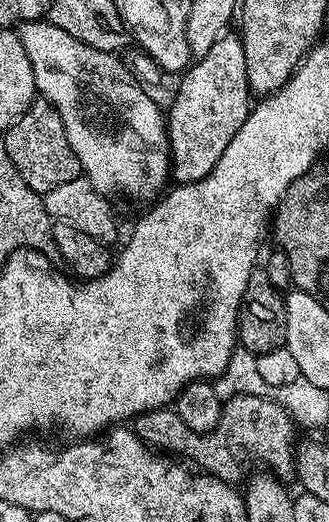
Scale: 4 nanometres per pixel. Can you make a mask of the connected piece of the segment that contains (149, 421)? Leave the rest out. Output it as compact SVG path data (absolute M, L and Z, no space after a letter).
M257 395L233 396L224 401L217 428L213 428L207 434L198 434L185 428L181 416L177 416L171 408L149 410L139 415L134 419L133 429L148 446L170 452L194 464L200 471L232 484L239 484L242 480L243 469L250 458L260 458L271 469L268 471L279 476L290 475L295 464L296 423L287 410L272 398Z

